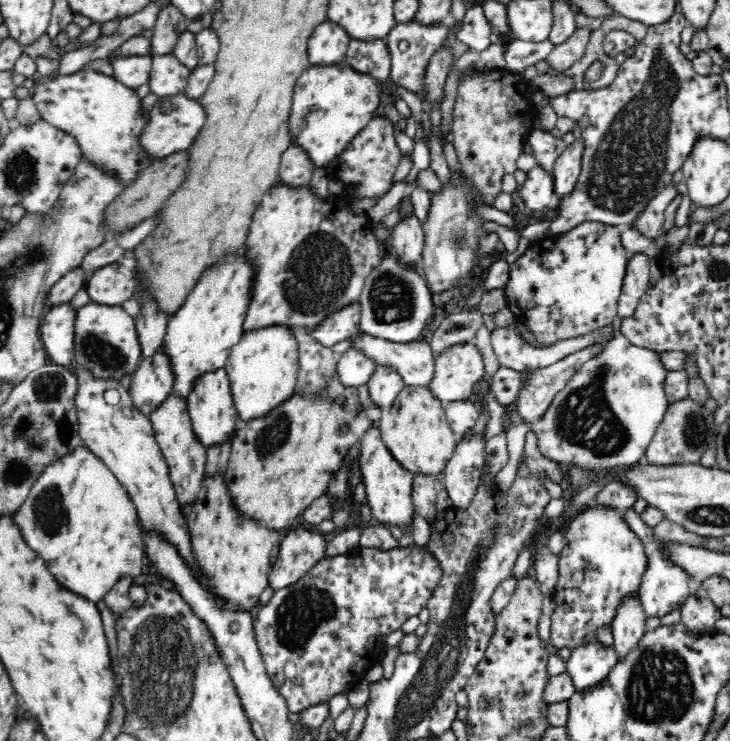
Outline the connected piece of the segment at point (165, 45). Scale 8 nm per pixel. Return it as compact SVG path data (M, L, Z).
M174 4L162 8L152 28L150 55L172 53L180 34L188 31L188 22L189 19Z

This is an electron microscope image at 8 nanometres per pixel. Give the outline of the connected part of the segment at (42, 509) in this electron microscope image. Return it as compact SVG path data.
M80 446L46 466L37 479L11 519L19 528L21 539L46 560L60 584L98 603L122 576L142 574L146 545L136 507L103 458L91 452L88 446Z

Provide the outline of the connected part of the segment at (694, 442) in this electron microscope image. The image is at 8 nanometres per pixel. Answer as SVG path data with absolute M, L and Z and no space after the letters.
M689 396L671 403L647 449L645 462L658 467L699 464L706 450L708 451L714 422L713 413L707 407L696 404Z

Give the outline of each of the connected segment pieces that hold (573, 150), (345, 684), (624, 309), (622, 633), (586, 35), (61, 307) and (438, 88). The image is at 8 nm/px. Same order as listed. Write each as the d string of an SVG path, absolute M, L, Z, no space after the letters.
M584 137L576 138L568 144L564 152L556 159L551 170L554 177L554 192L556 200L560 200L575 186L581 173L582 156L584 152Z
M360 544L355 547L356 550L350 552L350 554L325 556L325 558L316 562L306 574L299 576L299 579L296 579L292 584L287 584L281 589L274 590L272 598L268 600L268 604L260 606L258 614L256 614L256 620L253 621L255 639L262 653L266 672L278 693L284 696L290 712L300 713L313 707L320 707L322 704L327 704L328 700L331 700L333 696L346 692L352 684L360 682L364 678L366 670L370 670L384 656L384 652L387 649L384 645L385 637L394 632L394 630L400 629L408 618L418 615L422 608L427 608L427 600L431 595L431 590L439 581L441 572L438 562L422 548L412 547L412 545L400 548L400 546L395 544L390 545L388 549L382 547L362 547Z
M636 253L628 260L627 272L617 304L617 316L627 319L636 312L641 296L649 289L650 258L644 253Z
M639 591L623 596L611 620L613 646L618 658L625 655L646 632L646 611L640 601Z
M590 24L574 30L570 38L560 44L555 44L552 52L547 56L548 63L554 69L560 69L561 71L578 61L584 54L592 31Z
M69 301L49 307L40 326L40 338L49 361L69 367L75 353L76 318L78 309Z
M449 46L439 48L438 52L430 58L430 64L428 64L427 76L425 84L427 84L427 90L429 91L427 105L434 99L444 98L444 86L449 76L450 68L454 64L454 56L456 56L456 50Z

